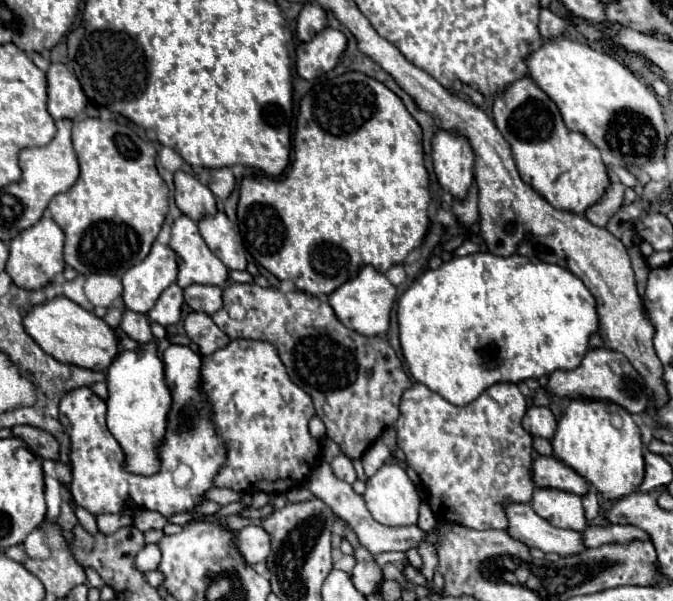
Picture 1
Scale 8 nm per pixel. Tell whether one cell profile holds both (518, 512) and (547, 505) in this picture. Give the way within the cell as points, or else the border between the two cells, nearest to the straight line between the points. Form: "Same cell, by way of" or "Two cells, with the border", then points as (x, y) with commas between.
Two cells, with the border (530, 503), (537, 515), (540, 515), (543, 519), (548, 519), (555, 527), (569, 528), (582, 532)

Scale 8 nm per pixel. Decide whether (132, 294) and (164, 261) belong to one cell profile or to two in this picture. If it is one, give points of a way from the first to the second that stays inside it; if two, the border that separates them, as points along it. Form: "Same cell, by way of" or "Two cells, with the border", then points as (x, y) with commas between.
Same cell, by way of (137, 273), (158, 262)

